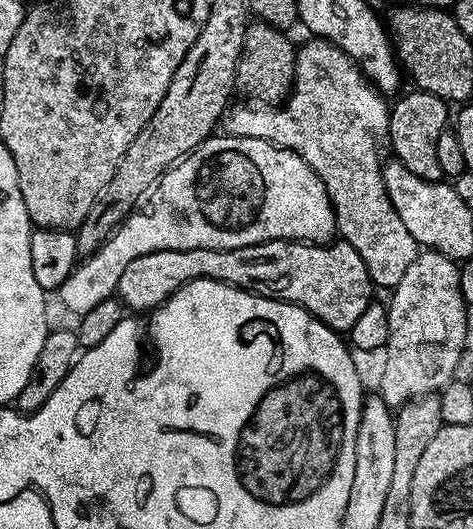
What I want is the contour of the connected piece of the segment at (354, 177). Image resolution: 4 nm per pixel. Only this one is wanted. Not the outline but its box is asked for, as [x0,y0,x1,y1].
[220,38,420,290]

